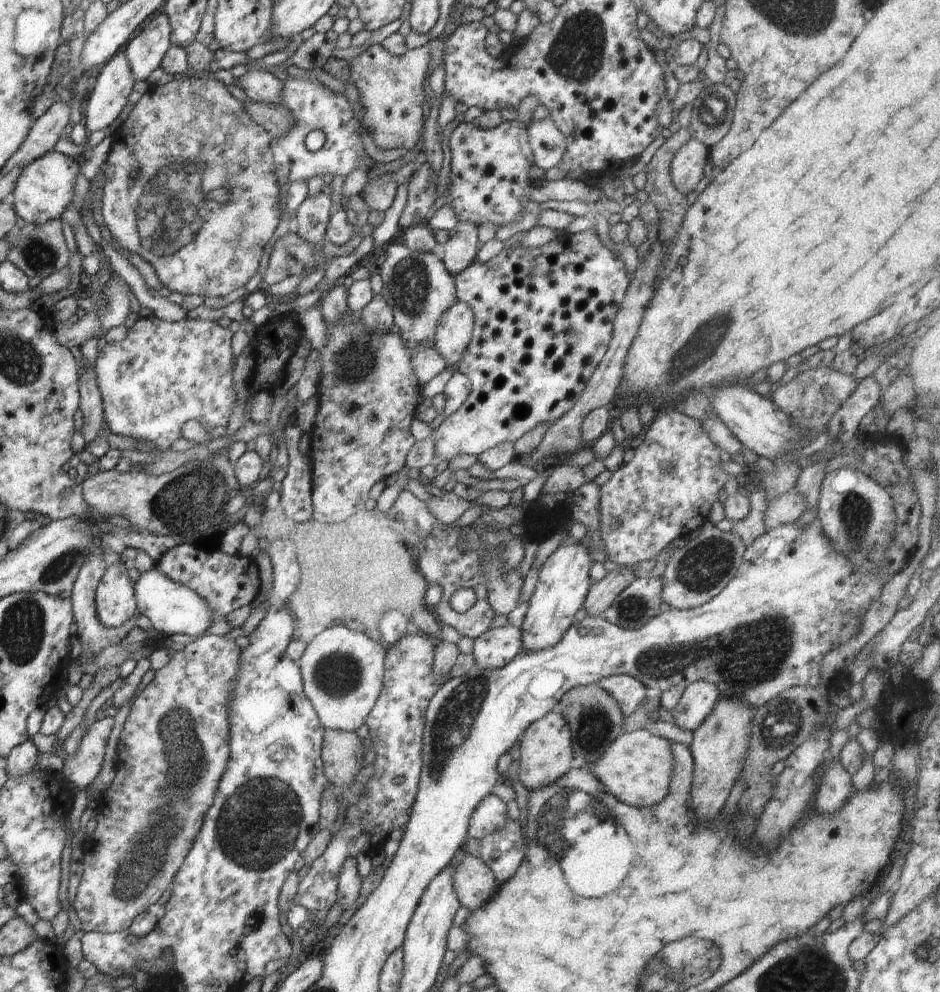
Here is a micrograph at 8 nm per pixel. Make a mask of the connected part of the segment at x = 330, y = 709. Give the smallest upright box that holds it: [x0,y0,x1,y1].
[298,625,385,732]

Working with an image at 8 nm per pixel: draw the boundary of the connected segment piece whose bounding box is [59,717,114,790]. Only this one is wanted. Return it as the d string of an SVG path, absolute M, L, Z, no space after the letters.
M112 717L94 722L82 738L78 750L63 761L64 768L59 774L78 790L87 790L98 778L113 727Z

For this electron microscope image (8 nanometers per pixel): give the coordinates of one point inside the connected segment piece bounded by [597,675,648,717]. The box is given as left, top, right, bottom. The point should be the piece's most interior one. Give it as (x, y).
(629, 693)

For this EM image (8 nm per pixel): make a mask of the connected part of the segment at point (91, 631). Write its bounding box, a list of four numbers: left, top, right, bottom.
[70,553,140,655]

